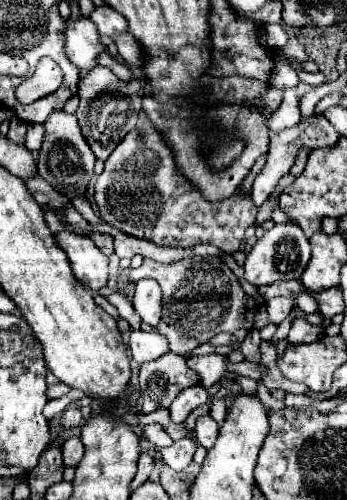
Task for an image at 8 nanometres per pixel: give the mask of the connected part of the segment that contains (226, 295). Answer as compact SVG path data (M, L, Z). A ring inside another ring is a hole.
M144 260L140 268L130 270L128 278L132 282L140 278L154 278L162 288L162 324L160 334L168 338L170 350L180 356L188 356L196 346L208 342L220 332L230 332L244 340L244 336L254 326L254 300L248 296L234 272L224 264L214 266L210 260L182 260L174 264L160 264L154 260Z

